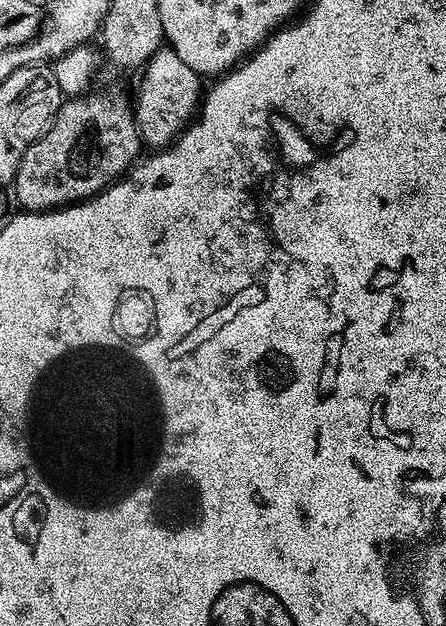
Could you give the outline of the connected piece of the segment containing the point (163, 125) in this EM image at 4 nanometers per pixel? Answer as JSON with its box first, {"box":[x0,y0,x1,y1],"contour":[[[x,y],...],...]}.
{"box":[135,49,203,149],"contour":[[[171,49],[153,54],[140,72],[141,84],[137,87],[135,114],[137,129],[146,148],[164,149],[177,142],[182,131],[189,126],[203,98],[202,76],[194,73],[191,65],[183,65]]]}

